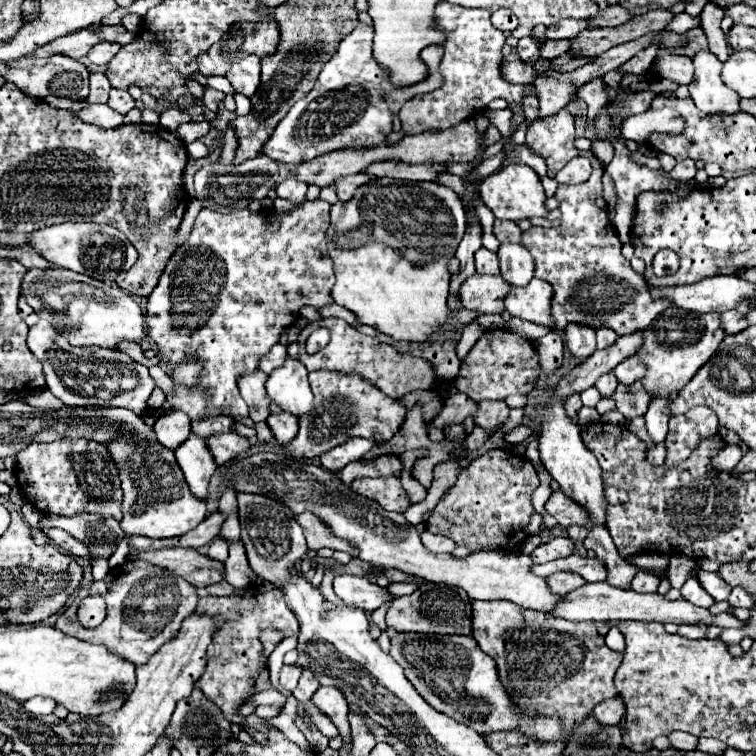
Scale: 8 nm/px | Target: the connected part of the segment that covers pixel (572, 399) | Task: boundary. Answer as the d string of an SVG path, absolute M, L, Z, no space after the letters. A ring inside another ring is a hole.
M570 394L570 396L566 398L564 406L566 406L566 412L568 412L568 416L572 418L572 422L576 422L576 412L582 408L582 402L580 402L580 394Z

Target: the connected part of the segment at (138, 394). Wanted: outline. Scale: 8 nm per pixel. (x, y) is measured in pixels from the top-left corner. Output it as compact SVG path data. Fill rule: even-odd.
M40 320L28 332L28 348L42 362L46 388L68 406L126 406L136 414L146 412L146 402L154 390L154 380L148 368L134 362L128 354L112 348L88 348L72 346L62 332L58 332L50 322Z

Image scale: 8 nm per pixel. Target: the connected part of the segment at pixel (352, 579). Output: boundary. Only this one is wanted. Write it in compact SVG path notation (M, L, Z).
M338 574L334 578L334 592L344 604L354 604L368 612L382 606L386 598L392 600L386 588L380 588L368 578L352 576L352 574Z

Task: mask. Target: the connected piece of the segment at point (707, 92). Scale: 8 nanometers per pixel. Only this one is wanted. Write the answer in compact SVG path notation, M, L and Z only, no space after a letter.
M710 50L698 52L694 58L694 82L688 84L694 104L708 114L734 114L738 112L740 96L732 92L720 78L722 62Z

